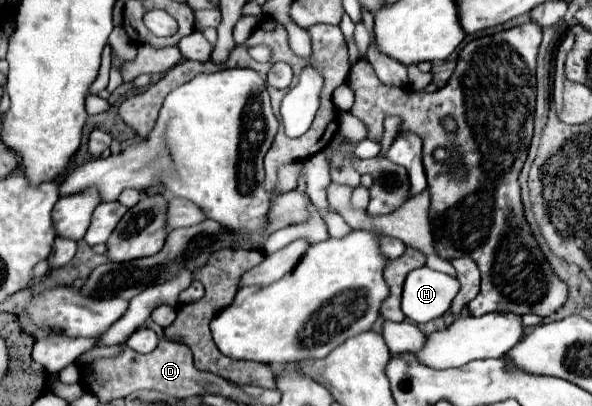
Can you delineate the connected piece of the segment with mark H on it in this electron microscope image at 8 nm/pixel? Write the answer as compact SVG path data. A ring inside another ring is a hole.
M430 267L414 269L404 283L402 311L414 323L428 323L450 309L458 289L456 277L432 271Z

